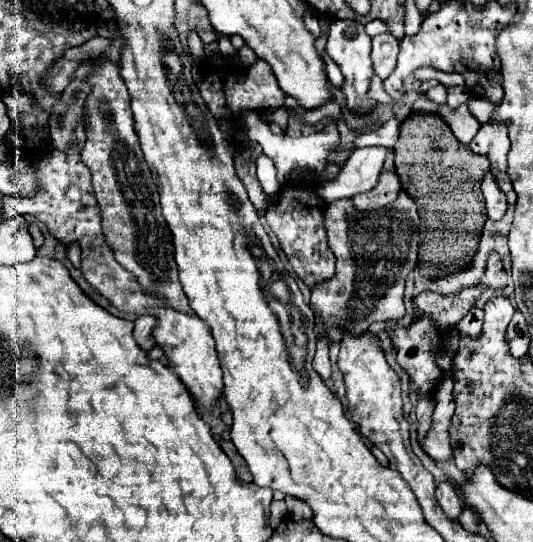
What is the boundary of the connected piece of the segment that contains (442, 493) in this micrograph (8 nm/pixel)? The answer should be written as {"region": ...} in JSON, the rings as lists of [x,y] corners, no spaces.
{"region":[[[441,482],[441,484],[437,486],[435,498],[437,498],[437,502],[441,504],[441,508],[445,510],[447,518],[459,520],[459,514],[461,514],[461,510],[463,510],[463,502],[461,502],[461,498],[459,498],[459,494],[457,494],[457,490],[455,490],[453,484]]]}

